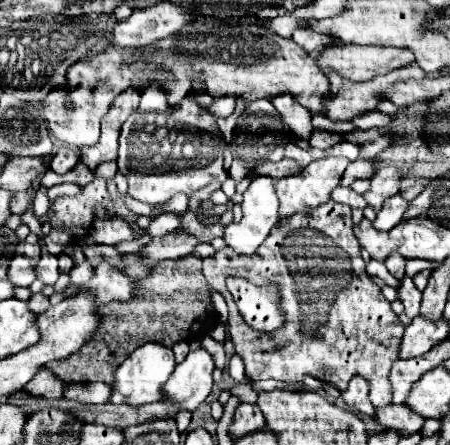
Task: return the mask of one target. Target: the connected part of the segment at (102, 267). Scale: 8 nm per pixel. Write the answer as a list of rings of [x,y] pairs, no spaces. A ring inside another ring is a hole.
[[[101,262],[95,268],[95,276],[89,284],[83,284],[81,288],[67,288],[67,296],[73,296],[77,292],[81,292],[83,288],[89,288],[93,292],[97,292],[97,300],[99,304],[111,304],[111,302],[131,302],[133,298],[133,290],[131,290],[133,278],[129,278],[125,272],[121,272],[119,268]]]

